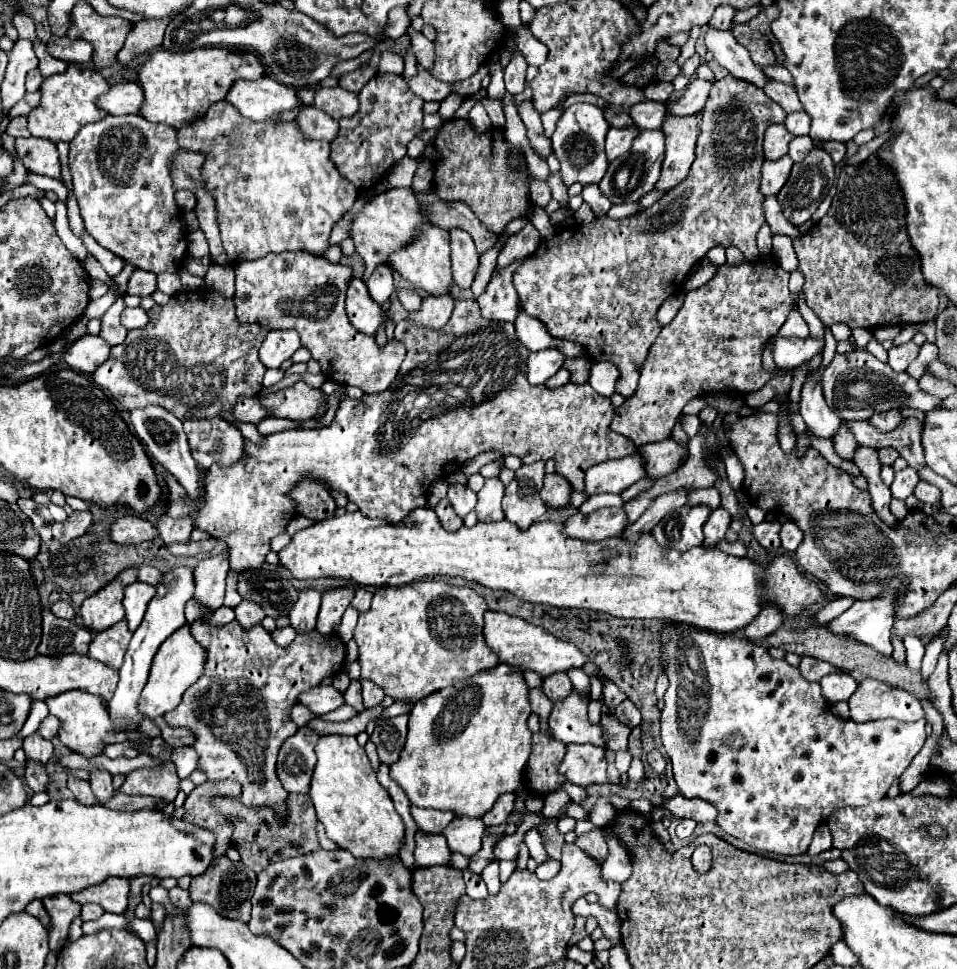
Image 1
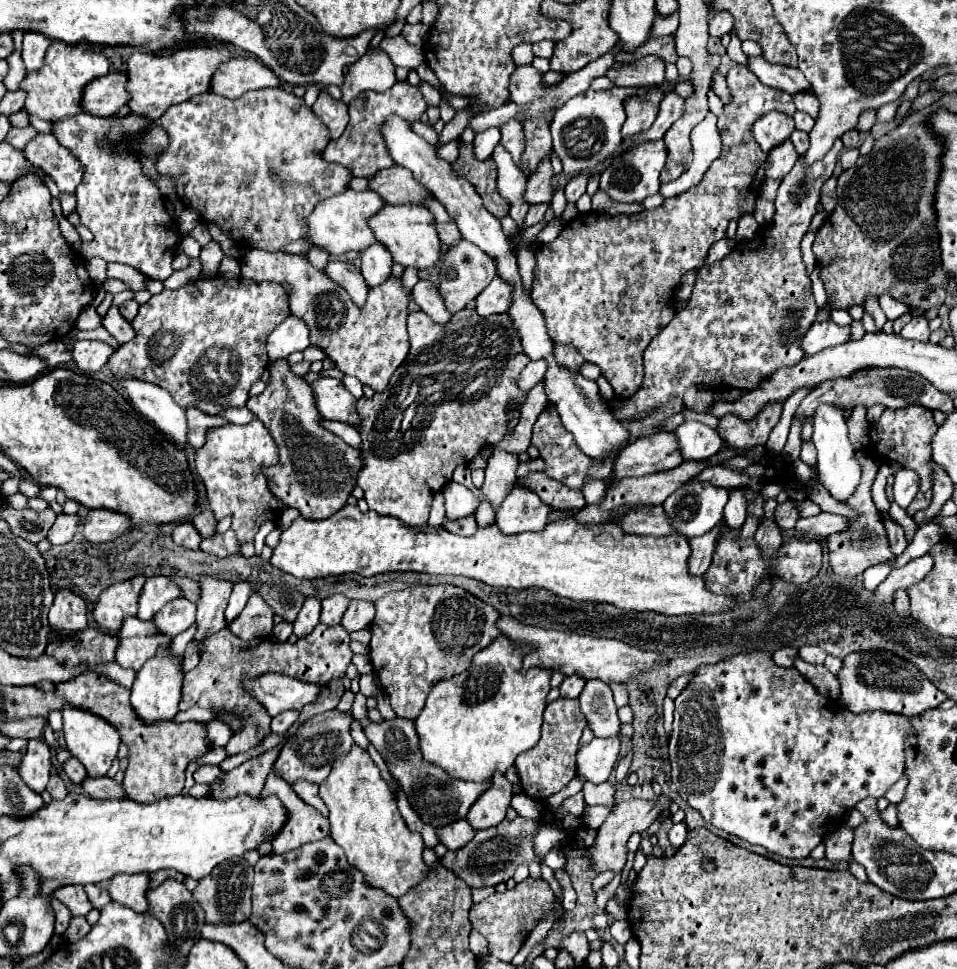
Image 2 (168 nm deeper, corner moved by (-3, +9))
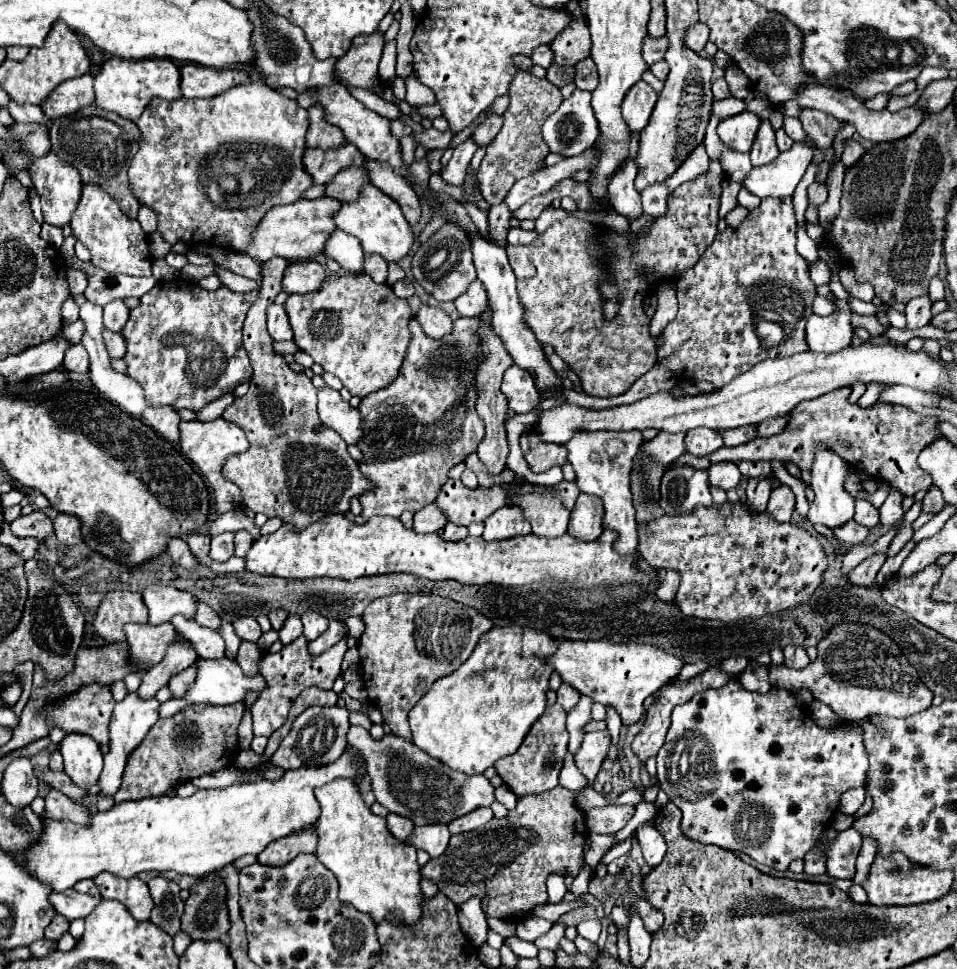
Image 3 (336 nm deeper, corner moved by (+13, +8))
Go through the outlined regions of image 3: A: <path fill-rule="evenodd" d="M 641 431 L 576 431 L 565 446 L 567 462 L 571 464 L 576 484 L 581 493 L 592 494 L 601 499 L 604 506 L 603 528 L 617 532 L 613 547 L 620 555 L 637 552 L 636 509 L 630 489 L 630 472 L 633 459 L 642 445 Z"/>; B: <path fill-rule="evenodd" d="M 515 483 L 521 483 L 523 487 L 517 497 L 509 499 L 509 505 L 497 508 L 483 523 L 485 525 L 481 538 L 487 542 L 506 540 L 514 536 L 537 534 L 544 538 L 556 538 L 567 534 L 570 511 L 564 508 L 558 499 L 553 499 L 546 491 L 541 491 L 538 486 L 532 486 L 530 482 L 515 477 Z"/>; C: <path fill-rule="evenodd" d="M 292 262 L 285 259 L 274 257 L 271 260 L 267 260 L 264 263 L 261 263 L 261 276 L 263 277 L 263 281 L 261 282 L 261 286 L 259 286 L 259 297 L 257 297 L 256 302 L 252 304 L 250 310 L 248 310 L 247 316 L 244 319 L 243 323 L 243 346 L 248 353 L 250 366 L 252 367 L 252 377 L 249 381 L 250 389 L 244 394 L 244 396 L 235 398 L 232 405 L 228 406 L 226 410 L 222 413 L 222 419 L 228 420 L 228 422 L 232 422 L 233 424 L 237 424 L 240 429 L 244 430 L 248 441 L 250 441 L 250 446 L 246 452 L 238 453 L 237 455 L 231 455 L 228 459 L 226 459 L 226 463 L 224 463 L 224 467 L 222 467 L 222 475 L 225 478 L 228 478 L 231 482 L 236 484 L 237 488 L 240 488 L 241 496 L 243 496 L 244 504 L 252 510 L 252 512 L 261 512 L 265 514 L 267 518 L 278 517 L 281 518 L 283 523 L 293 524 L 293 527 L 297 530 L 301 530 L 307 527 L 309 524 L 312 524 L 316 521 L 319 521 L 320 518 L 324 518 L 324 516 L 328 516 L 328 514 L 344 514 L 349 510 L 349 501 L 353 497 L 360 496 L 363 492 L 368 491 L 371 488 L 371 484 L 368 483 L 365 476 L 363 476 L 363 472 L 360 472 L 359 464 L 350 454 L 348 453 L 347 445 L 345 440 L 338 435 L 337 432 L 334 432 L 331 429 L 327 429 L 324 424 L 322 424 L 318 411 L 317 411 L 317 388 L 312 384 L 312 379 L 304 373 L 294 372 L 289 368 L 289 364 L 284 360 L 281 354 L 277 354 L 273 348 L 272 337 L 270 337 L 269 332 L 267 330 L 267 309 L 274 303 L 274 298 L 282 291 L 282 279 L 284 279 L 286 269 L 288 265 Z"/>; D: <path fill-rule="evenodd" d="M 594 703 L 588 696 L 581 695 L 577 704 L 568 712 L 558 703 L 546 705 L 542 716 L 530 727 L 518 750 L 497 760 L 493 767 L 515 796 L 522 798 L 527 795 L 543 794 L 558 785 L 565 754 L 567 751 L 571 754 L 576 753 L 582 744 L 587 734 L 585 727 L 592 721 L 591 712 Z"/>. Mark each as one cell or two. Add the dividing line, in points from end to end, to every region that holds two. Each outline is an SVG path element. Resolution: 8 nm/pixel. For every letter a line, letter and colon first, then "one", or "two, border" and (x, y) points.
A: one
B: two, border (509, 505), (515, 504), (523, 512), (524, 518), (530, 525), (531, 532)
C: one
D: two, border (567, 712), (565, 721), (568, 735), (567, 750)

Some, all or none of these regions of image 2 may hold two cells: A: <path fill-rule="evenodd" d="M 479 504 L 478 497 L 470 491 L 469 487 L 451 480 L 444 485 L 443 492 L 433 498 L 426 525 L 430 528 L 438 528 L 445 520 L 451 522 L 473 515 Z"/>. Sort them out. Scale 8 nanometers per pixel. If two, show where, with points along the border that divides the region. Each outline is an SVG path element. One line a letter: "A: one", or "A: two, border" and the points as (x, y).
A: two, border (443, 492), (443, 506), (445, 519)

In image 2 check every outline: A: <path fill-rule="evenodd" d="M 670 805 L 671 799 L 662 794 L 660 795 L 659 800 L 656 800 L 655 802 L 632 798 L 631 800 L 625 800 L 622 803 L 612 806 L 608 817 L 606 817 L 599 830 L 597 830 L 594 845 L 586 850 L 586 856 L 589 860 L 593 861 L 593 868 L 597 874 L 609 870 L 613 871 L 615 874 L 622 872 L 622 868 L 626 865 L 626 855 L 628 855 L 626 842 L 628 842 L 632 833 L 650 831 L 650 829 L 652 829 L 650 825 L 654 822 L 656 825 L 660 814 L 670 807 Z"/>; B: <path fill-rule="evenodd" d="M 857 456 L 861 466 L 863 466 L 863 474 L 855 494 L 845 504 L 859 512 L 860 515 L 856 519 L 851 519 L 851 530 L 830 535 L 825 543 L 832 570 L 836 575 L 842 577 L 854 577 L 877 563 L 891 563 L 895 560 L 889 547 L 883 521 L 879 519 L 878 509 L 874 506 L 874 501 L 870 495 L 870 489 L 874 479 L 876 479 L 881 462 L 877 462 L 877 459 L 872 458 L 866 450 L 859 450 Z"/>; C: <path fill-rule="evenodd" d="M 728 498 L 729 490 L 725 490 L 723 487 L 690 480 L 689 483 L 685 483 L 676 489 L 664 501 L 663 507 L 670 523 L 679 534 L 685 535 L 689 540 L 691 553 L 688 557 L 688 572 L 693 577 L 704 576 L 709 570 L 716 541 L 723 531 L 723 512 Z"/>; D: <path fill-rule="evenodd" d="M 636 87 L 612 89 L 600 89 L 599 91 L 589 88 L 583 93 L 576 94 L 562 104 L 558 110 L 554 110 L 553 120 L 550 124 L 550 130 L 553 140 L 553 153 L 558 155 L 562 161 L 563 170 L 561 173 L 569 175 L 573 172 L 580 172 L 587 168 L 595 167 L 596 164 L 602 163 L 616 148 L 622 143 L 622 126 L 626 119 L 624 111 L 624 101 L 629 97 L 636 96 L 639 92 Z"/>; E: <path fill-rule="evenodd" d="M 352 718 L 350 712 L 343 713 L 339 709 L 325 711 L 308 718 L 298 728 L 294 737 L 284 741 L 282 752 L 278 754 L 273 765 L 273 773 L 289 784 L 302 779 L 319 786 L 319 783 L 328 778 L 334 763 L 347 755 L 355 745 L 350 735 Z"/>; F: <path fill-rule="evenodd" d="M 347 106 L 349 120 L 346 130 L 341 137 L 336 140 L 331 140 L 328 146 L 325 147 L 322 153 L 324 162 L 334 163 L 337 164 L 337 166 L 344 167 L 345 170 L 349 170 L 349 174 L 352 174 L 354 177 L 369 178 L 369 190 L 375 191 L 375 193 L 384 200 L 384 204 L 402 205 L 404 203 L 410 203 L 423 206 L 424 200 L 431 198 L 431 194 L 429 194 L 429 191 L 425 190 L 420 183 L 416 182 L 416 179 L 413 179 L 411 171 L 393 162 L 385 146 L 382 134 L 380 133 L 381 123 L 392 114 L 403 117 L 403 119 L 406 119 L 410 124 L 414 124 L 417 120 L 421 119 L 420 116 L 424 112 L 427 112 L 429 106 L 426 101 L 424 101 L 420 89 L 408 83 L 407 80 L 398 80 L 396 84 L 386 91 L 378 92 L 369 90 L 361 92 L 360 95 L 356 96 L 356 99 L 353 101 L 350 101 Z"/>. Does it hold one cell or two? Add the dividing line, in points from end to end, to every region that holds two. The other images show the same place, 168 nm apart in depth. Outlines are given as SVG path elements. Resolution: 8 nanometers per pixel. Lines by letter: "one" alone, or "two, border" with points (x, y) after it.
A: one
B: one
C: two, border (721, 525), (719, 524), (708, 532), (692, 537), (689, 540)
D: one
E: one
F: two, border (394, 164), (378, 170), (368, 177)

